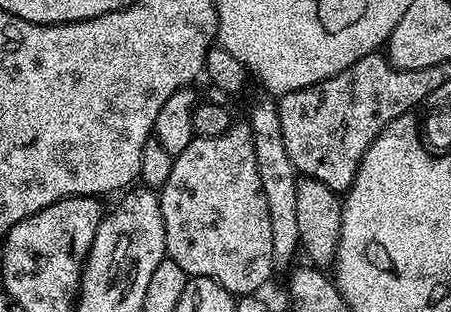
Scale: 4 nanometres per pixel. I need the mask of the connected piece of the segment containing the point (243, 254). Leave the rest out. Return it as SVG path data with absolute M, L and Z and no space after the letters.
M232 124L223 135L212 138L194 137L189 148L185 148L185 152L174 155L174 159L173 172L169 172L169 180L165 180L163 189L158 191L161 216L165 224L166 257L181 264L181 268L190 277L213 280L217 284L221 284L221 288L225 288L230 294L236 296L258 295L259 289L270 280L271 273L276 273L277 267L273 260L273 232L269 225L269 208L265 204L265 196L261 192L261 176L257 176L257 152L253 150L251 129L245 124Z

